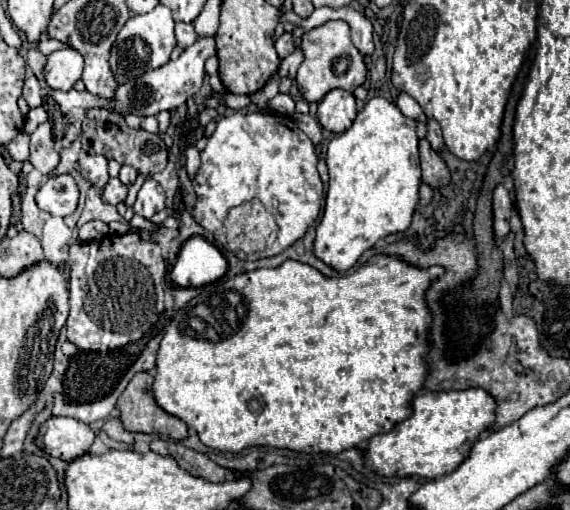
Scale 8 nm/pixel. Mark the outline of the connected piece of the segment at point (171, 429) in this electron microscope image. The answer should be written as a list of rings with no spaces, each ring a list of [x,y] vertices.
[[[138,372],[118,398],[120,418],[126,430],[184,440],[188,436],[188,426],[156,404],[152,396],[152,382],[154,376],[150,372]]]

